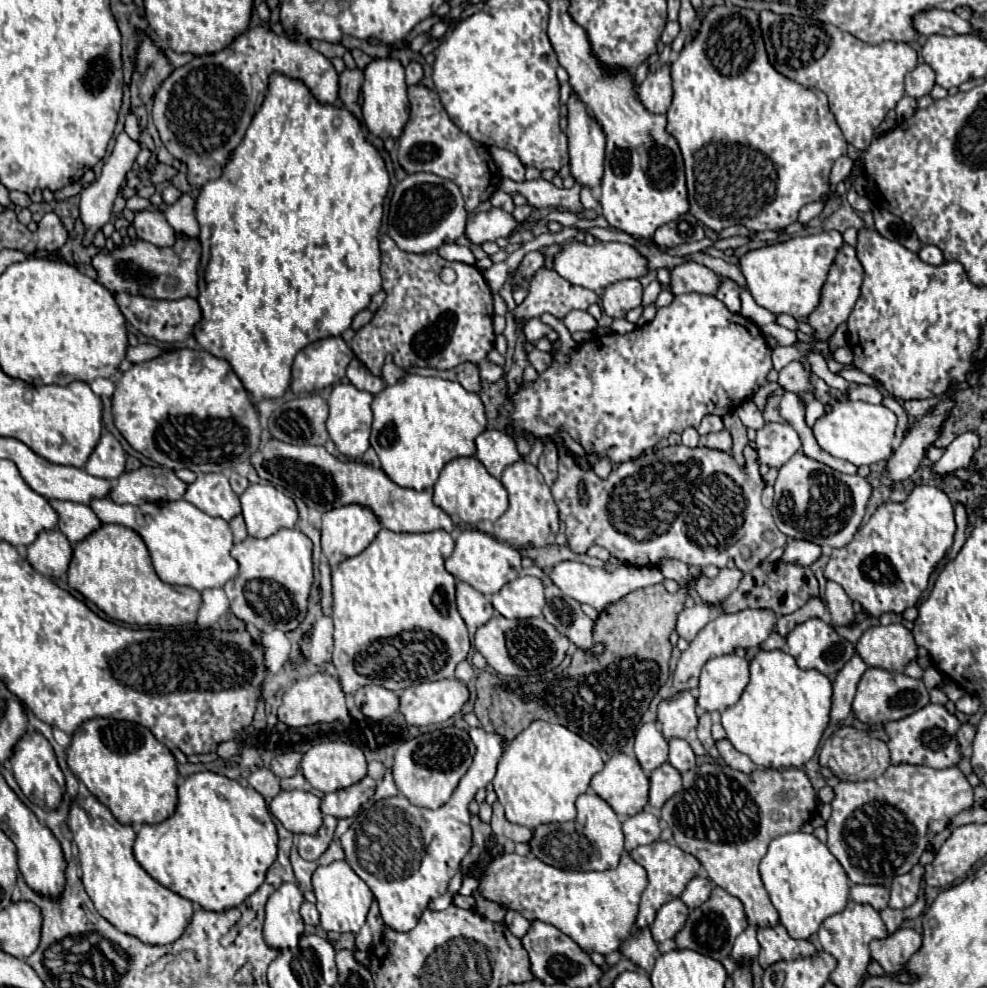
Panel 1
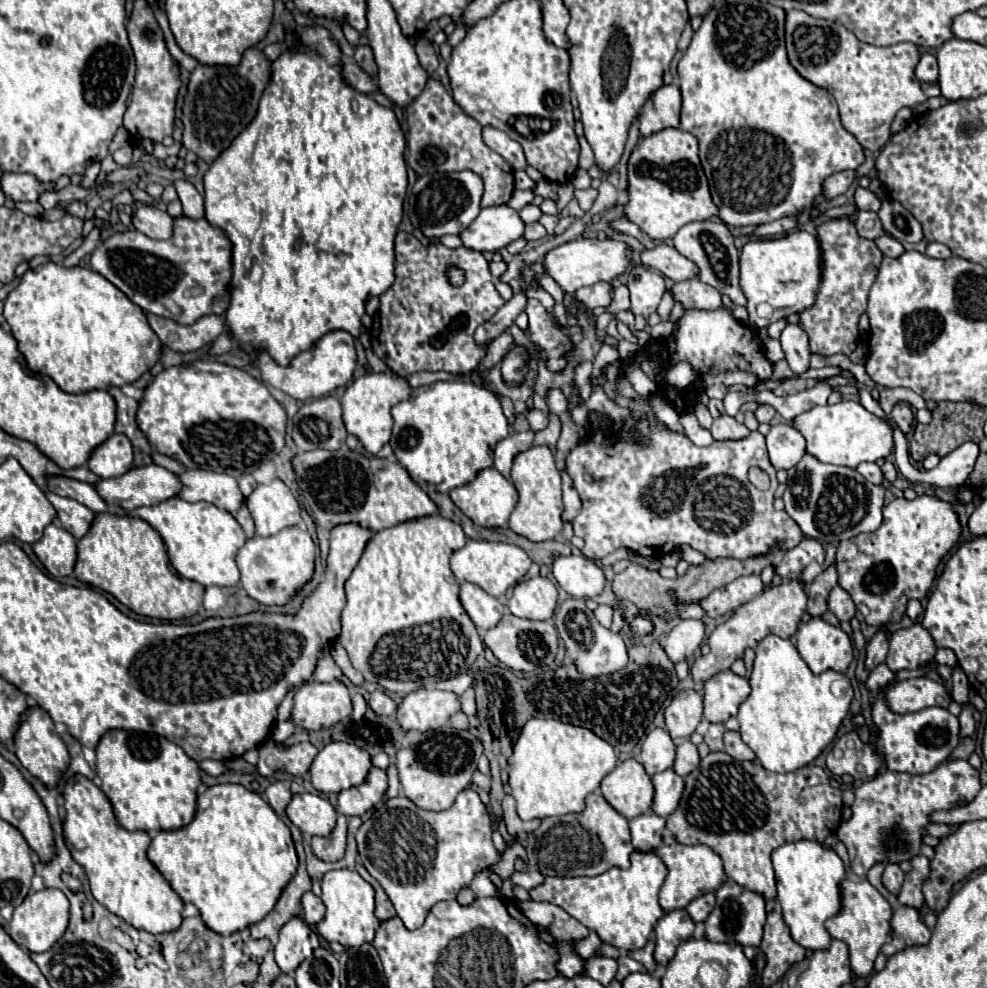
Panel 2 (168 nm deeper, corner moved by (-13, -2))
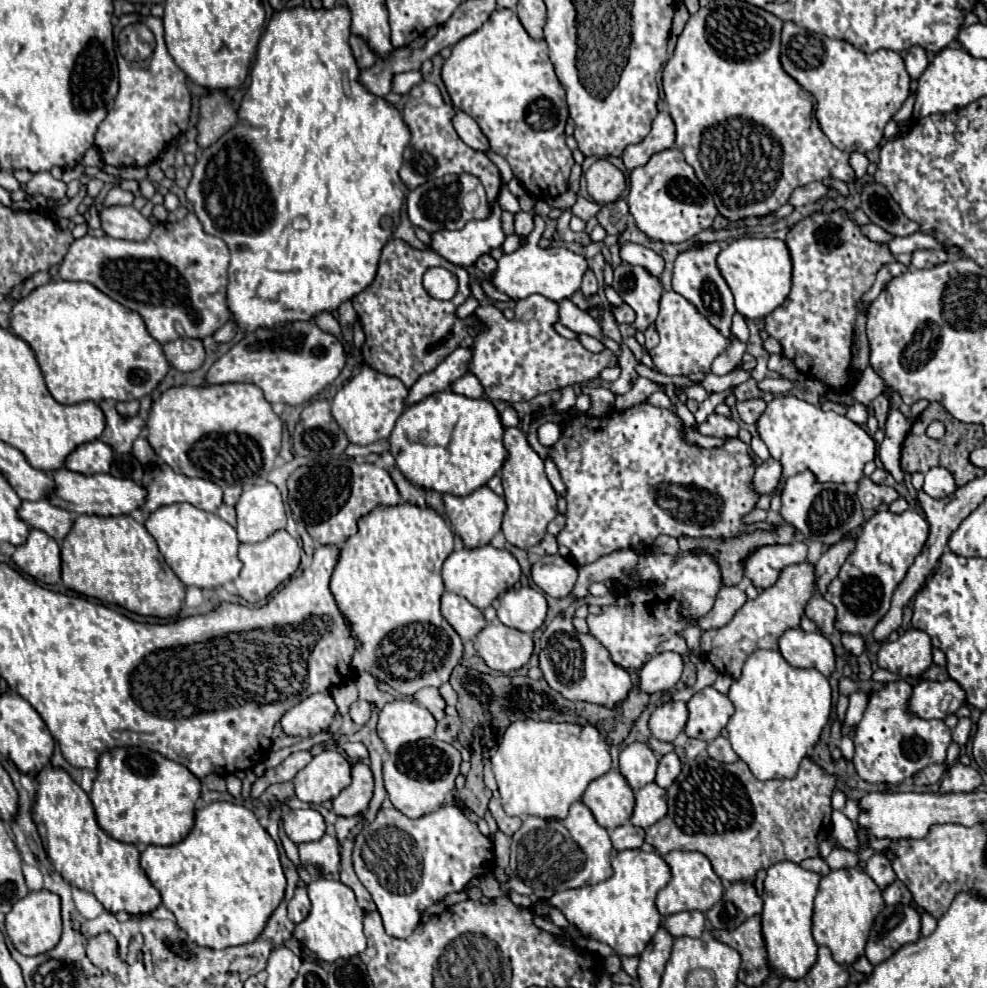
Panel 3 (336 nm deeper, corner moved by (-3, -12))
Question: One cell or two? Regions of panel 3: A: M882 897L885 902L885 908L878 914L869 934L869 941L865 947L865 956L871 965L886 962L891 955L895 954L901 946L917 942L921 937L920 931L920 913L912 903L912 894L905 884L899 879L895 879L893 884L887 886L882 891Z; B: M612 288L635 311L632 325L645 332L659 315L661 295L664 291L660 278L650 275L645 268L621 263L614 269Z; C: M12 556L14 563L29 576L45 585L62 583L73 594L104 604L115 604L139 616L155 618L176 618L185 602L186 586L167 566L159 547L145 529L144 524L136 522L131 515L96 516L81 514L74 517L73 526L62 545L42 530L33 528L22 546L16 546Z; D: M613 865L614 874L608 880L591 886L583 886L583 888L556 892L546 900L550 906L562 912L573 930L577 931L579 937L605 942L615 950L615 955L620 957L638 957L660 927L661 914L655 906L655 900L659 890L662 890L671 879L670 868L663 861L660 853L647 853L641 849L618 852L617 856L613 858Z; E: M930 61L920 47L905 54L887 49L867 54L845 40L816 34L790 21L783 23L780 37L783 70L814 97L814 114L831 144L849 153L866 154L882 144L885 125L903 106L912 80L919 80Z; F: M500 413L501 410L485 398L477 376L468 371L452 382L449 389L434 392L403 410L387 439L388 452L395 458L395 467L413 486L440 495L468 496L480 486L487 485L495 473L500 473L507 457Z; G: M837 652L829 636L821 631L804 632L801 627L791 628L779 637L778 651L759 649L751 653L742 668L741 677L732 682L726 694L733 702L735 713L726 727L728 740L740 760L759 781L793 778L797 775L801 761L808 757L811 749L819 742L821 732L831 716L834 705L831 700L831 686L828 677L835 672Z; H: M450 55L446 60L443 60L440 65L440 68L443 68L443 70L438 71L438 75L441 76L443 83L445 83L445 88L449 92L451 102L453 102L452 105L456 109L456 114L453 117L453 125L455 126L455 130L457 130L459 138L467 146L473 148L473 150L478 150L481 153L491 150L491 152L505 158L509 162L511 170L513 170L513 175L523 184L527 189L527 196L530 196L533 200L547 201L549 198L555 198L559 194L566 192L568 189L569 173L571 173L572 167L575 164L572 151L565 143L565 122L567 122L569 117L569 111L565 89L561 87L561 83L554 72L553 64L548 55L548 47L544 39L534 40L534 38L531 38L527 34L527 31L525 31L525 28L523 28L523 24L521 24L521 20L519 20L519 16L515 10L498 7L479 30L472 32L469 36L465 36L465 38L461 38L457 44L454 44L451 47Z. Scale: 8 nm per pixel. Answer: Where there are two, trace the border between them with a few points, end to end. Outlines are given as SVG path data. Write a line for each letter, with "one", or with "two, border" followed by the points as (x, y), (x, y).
A: two, border (912, 904), (897, 903), (885, 905)
B: one
C: two, border (60, 545), (60, 573), (62, 582)
D: one
E: two, border (903, 54), (903, 63), (911, 81)
F: two, border (449, 389), (468, 397), (484, 398)
G: two, border (777, 651), (788, 663), (795, 667), (812, 667), (827, 677)
H: two, border (456, 109), (462, 110), (477, 124), (488, 140), (490, 149)

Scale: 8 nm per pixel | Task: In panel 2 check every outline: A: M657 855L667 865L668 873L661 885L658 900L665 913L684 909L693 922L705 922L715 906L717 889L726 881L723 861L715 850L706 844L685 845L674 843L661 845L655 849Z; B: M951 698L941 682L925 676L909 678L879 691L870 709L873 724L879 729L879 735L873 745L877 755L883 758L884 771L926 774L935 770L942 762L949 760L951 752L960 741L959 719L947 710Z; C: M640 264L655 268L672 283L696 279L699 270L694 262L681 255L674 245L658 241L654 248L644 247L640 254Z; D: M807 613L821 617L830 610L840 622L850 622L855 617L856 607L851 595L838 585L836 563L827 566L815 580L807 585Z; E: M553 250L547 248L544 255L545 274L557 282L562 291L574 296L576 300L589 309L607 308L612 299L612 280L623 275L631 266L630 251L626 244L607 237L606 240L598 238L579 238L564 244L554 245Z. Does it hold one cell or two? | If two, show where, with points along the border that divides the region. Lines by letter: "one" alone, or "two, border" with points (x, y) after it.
A: two, border (713, 893), (703, 893), (695, 897), (684, 909)
B: two, border (882, 690), (886, 703), (897, 713), (915, 712), (932, 706), (942, 706), (946, 709)
C: one
D: two, border (838, 585), (826, 597), (828, 609)
E: two, border (610, 283), (600, 280), (591, 285), (581, 287), (573, 295)

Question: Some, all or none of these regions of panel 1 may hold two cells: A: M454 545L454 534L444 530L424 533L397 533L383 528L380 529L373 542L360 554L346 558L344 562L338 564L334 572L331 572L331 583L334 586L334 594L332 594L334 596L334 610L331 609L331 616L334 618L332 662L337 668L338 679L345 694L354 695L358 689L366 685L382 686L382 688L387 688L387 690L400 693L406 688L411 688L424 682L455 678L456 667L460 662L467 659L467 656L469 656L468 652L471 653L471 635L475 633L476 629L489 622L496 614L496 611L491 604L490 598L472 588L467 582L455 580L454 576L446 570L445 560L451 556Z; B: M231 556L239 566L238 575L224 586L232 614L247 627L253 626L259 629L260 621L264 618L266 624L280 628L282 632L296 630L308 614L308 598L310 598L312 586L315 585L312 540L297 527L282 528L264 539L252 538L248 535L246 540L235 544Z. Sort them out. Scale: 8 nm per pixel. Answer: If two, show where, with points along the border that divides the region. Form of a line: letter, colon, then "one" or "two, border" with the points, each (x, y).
A: two, border (457, 581), (454, 592), (456, 607), (470, 635)
B: one

